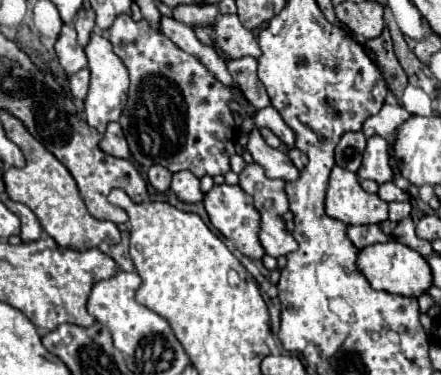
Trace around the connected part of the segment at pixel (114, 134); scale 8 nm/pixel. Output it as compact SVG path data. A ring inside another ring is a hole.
M111 122L105 130L105 136L101 140L101 150L111 154L111 156L117 156L117 158L131 158L129 154L129 146L125 142L125 134L121 130L121 124L119 122Z

